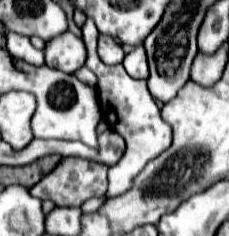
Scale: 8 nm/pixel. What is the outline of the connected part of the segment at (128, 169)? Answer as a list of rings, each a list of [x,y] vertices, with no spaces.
[[[87,19],[81,31],[83,31],[83,35],[81,35],[83,37],[83,43],[87,47],[85,67],[89,67],[97,75],[97,87],[95,89],[97,89],[97,97],[99,97],[99,103],[101,103],[103,117],[105,117],[105,105],[107,105],[107,109],[115,113],[115,123],[111,127],[127,143],[127,149],[125,149],[125,155],[121,157],[121,161],[117,165],[111,165],[109,167],[109,191],[107,191],[107,195],[121,195],[131,185],[131,179],[151,159],[155,159],[155,155],[159,155],[161,151],[165,151],[171,145],[171,127],[161,119],[159,107],[155,105],[155,99],[151,97],[145,81],[139,81],[139,79],[129,77],[121,63],[117,63],[117,65],[103,65],[103,61],[97,57],[95,37],[99,35],[99,31],[97,31],[95,23],[91,19]]]

